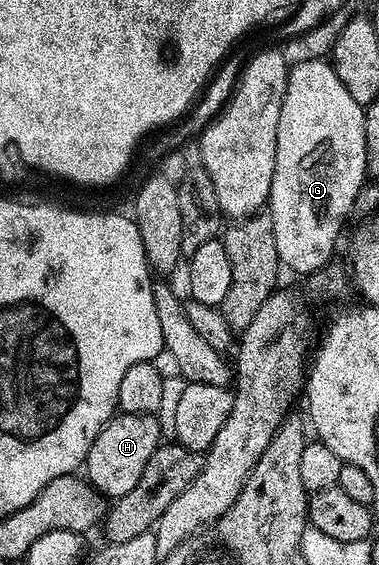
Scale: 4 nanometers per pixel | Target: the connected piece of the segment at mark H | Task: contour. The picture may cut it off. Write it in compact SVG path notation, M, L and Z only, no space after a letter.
M118 412L109 418L99 435L95 435L95 443L91 443L91 451L87 451L85 456L83 473L98 493L116 499L127 495L127 491L132 491L135 483L139 483L139 475L143 475L151 455L157 453L157 447L163 441L157 420L152 413Z

